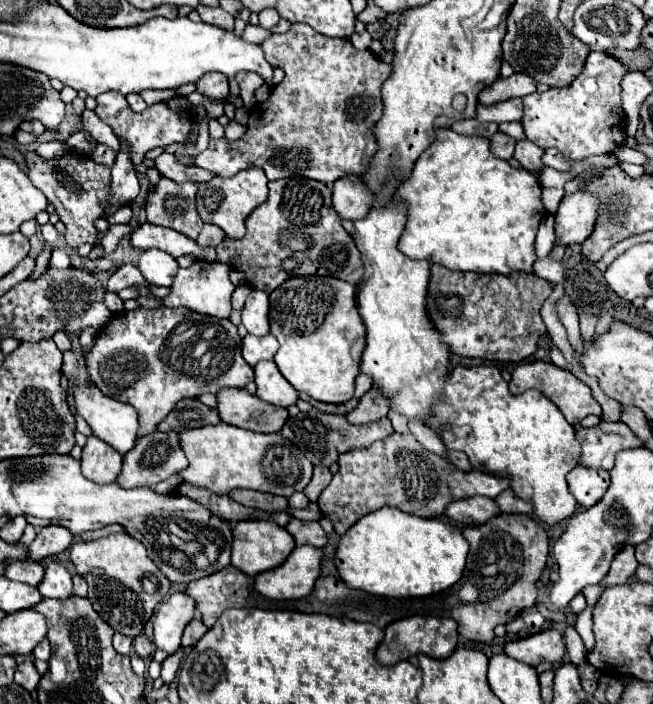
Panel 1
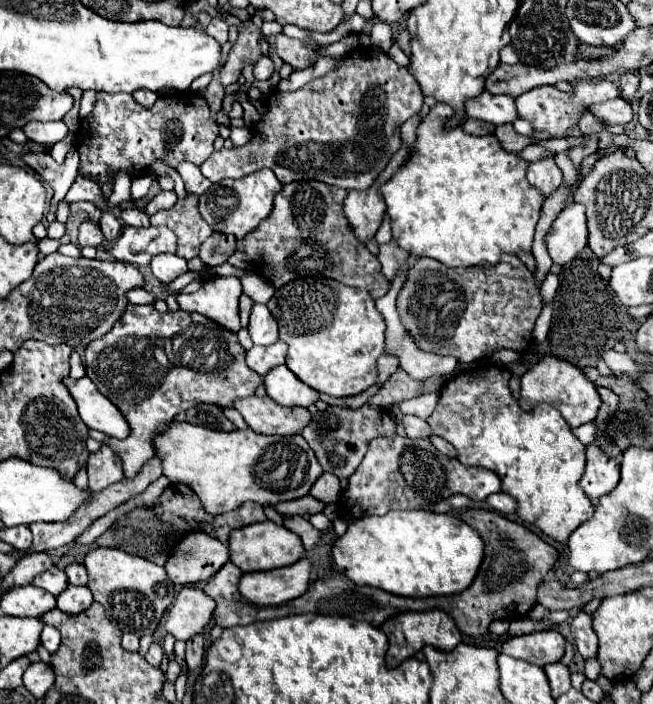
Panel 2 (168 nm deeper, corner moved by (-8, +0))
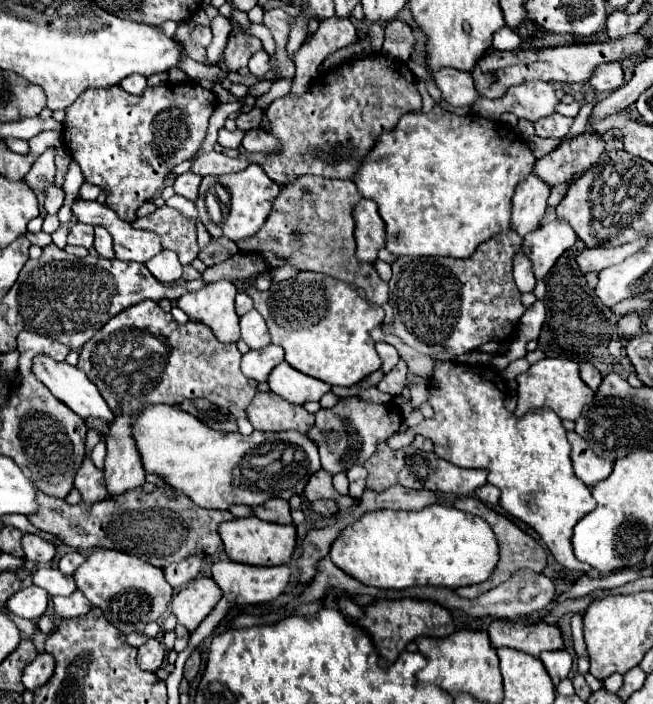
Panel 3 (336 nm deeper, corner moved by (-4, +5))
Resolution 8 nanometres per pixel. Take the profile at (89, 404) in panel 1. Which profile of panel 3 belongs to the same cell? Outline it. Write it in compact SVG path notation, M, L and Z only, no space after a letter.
M36 356L32 370L48 386L48 390L58 400L62 400L70 410L74 410L82 420L88 420L88 418L98 418L98 420L106 420L106 422L114 420L114 414L108 408L108 404L102 400L98 388L86 378L86 374L80 368L70 366L68 362L56 362L56 360L48 358L48 356Z

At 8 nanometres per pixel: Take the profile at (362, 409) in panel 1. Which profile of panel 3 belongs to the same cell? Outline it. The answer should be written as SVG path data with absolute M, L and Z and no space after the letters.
M400 360L392 372L388 372L380 384L378 384L378 390L380 392L386 392L390 396L400 396L400 392L404 390L406 386L406 374L408 374L408 368L406 368L406 362Z

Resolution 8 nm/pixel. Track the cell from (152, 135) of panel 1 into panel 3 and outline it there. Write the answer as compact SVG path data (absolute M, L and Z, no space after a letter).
M198 82L166 84L166 86L154 86L154 88L148 86L148 88L144 90L144 94L140 94L140 96L128 94L128 92L126 92L124 88L120 88L120 86L114 86L114 88L108 88L108 90L106 90L106 88L88 88L86 92L82 92L82 96L78 96L78 100L76 100L70 108L66 108L66 120L64 120L64 144L66 144L66 148L70 150L70 154L72 154L72 158L76 160L76 164L82 168L84 180L90 182L90 184L94 184L94 186L100 186L100 188L104 188L104 190L108 192L106 206L112 208L122 220L132 222L132 220L136 218L136 210L138 210L144 202L148 202L148 200L154 198L156 190L162 186L162 182L164 182L164 178L168 176L168 172L170 172L176 164L182 164L184 160L190 160L190 158L202 148L202 142L204 142L206 132L208 132L208 120L210 120L214 108L216 108L216 104L218 104L218 100L216 100L214 92L204 90Z

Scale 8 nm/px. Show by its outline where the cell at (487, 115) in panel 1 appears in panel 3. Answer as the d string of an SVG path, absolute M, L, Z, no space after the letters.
M442 68L436 74L430 72L430 76L442 90L444 100L452 106L472 106L482 98L480 92L474 88L472 76L466 72L458 72L454 68Z

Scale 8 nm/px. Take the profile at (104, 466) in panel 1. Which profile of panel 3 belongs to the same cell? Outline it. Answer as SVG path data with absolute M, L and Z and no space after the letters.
M86 458L76 474L76 480L74 480L74 486L80 490L82 494L82 500L84 502L98 502L98 500L104 500L108 496L108 490L106 490L106 480L104 480L104 470L96 468L94 462L90 458Z

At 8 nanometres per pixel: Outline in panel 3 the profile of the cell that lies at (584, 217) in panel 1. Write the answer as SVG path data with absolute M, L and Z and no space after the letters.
M552 220L538 230L524 236L524 250L528 252L536 278L544 278L554 262L578 240L576 232L564 220Z

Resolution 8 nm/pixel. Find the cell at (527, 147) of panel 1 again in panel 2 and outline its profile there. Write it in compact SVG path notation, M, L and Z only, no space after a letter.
M550 157L550 159L542 159L542 161L536 161L536 163L530 163L526 179L544 197L550 197L562 183L562 171L556 167L554 159Z

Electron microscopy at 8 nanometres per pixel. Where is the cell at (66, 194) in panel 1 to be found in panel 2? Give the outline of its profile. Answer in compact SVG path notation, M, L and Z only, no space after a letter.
M90 221L80 225L80 231L78 231L78 245L80 247L86 247L86 245L98 247L102 241L104 241L104 237L102 237L102 231L98 225L94 225Z

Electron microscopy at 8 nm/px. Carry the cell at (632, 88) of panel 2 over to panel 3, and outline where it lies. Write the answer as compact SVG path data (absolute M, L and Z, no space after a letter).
M610 62L610 64L600 64L594 72L594 76L590 78L590 84L604 92L612 92L616 88L620 88L624 84L624 72L622 72L622 66L618 62Z

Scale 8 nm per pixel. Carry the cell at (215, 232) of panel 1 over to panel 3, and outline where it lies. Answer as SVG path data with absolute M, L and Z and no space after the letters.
M222 236L222 238L218 238L218 240L210 238L208 246L198 252L198 258L200 258L206 266L216 266L216 264L228 260L228 258L234 256L234 254L238 254L236 242L226 240L226 236Z

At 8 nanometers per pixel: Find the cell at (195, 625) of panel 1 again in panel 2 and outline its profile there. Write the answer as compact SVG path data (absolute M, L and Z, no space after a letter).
M202 635L192 637L186 643L186 663L188 663L190 671L196 671L202 667L202 663L204 663L204 639L202 639Z

